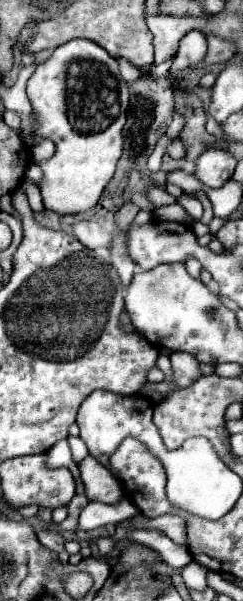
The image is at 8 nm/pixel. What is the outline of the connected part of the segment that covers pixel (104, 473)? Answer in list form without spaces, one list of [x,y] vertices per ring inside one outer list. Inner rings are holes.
[[[91,455],[85,457],[79,469],[81,469],[81,479],[85,483],[85,493],[89,501],[101,501],[101,503],[121,501],[119,481],[97,459],[93,459]]]

